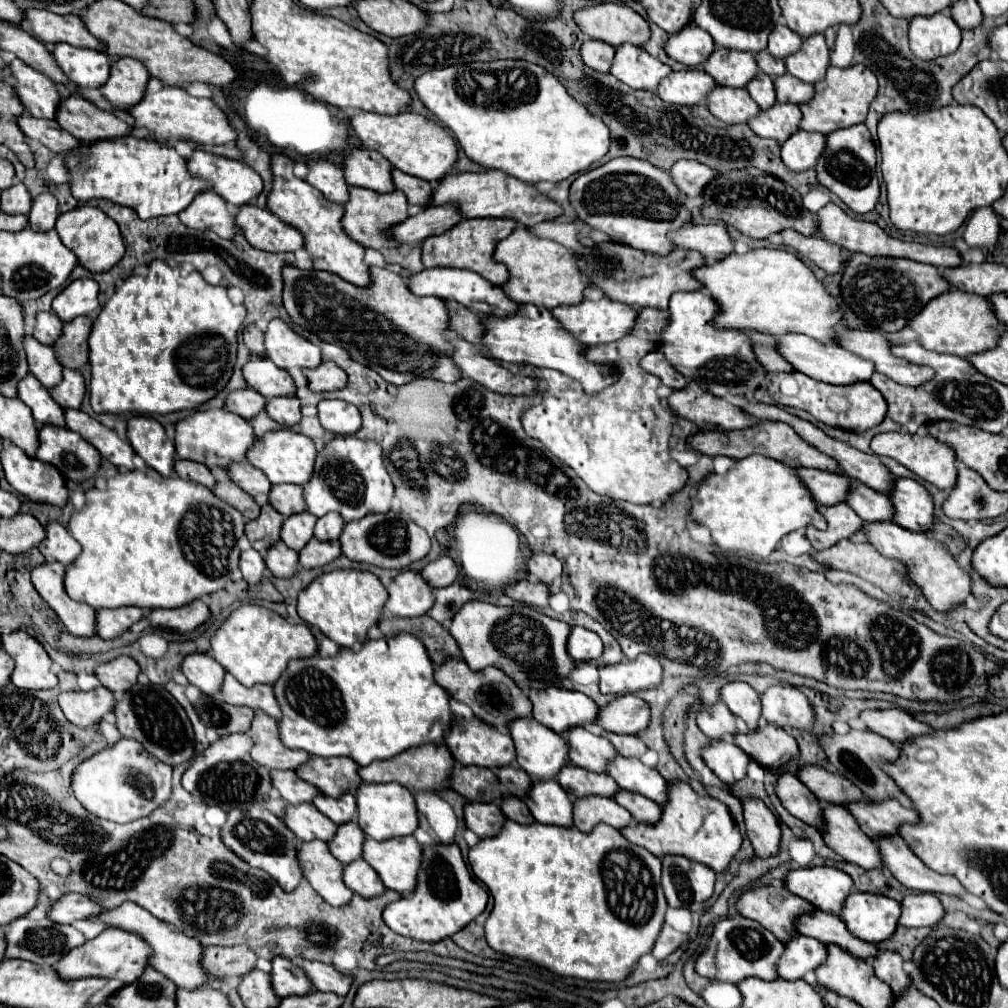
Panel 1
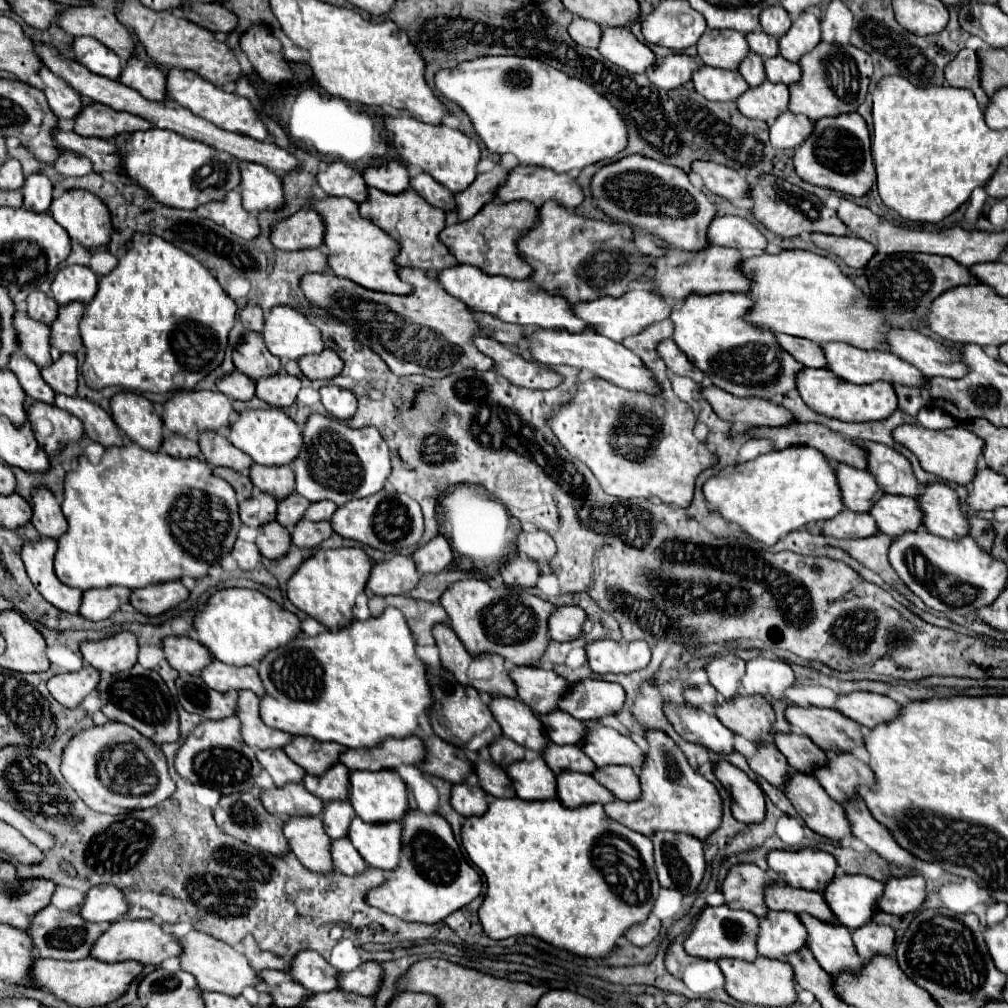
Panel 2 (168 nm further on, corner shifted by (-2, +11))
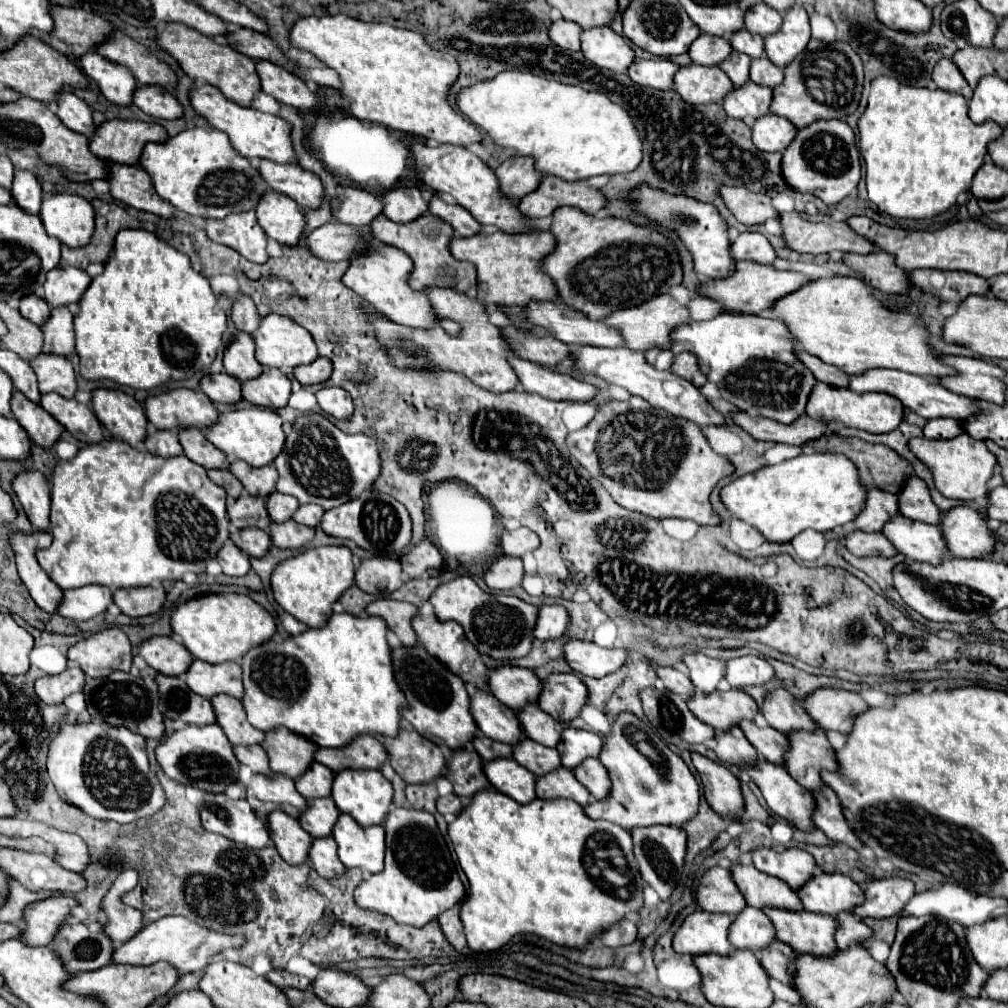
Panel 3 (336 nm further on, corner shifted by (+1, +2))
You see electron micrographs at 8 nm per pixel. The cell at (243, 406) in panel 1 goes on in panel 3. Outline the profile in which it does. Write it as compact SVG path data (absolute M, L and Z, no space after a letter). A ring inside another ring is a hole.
M216 373L216 375L204 375L200 379L200 389L216 403L238 403L242 393L240 393L240 383L238 379L230 377L228 373Z

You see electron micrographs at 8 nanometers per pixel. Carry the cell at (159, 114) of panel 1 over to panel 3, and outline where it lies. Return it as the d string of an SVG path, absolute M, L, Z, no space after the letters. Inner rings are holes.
M204 85L200 89L194 89L190 93L190 103L192 107L210 121L212 127L216 127L218 131L224 131L230 137L232 147L246 159L270 159L274 163L298 163L298 157L294 153L294 145L290 139L292 133L292 125L278 117L278 115L268 115L262 113L258 109L252 107L242 107L230 99L226 99L222 95L222 91L218 91L212 85Z

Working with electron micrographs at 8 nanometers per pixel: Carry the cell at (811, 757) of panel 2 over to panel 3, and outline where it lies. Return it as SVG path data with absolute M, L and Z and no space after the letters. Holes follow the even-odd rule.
M740 721L738 727L766 761L782 763L782 751L786 751L786 735L768 725L758 727L754 721Z

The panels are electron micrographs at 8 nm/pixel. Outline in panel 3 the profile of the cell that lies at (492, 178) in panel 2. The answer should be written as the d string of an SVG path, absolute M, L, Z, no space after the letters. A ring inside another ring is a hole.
M510 157L496 169L500 189L506 197L522 199L530 191L536 191L542 183L542 173L536 171L532 157Z

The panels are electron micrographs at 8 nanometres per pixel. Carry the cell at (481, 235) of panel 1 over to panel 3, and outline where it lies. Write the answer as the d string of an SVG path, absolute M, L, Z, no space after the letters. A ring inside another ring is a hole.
M496 231L490 235L478 233L474 237L454 237L450 243L450 251L456 259L478 265L478 301L484 307L500 307L500 311L510 317L512 325L534 329L530 323L526 323L526 303L558 299L558 289L554 281L540 269L542 259L546 259L554 251L554 243L556 237L550 231L518 235Z

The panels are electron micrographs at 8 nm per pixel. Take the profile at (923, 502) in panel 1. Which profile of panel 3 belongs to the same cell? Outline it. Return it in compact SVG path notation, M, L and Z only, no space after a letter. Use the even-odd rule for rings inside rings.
M960 505L942 515L942 533L958 559L986 559L992 555L996 537L982 513Z

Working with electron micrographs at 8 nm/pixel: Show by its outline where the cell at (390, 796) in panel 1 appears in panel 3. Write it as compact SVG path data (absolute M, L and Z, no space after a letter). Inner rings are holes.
M346 769L346 771L338 771L334 777L332 799L342 813L352 815L358 823L362 823L362 827L380 825L384 821L386 811L390 809L390 803L392 803L392 785L388 779L384 779L384 775L380 771Z

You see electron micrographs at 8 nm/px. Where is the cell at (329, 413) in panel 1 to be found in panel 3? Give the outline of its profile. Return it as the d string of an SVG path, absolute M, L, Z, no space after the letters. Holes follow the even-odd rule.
M322 387L316 399L322 411L334 419L348 419L352 415L352 399L342 387Z

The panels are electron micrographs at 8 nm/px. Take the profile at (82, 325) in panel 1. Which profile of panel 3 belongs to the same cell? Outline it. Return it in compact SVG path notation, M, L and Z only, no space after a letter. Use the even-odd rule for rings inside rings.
M54 307L50 319L42 325L44 347L42 353L70 355L74 351L74 323L68 307Z

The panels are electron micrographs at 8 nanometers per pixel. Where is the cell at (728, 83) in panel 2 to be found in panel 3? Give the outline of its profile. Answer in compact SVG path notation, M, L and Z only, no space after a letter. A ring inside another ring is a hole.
M684 65L674 75L674 89L686 103L718 103L722 101L734 85L720 67L704 65Z

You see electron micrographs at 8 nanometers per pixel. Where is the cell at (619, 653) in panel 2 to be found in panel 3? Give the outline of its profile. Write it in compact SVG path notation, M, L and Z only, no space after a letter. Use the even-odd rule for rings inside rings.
M570 639L564 645L564 659L572 667L572 671L586 677L604 677L614 673L626 663L624 649L604 649L592 641Z

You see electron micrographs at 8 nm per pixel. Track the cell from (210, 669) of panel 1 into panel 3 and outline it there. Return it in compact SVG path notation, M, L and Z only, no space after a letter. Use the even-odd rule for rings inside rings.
M150 637L136 651L154 671L164 675L182 675L192 659L186 647L172 637Z

